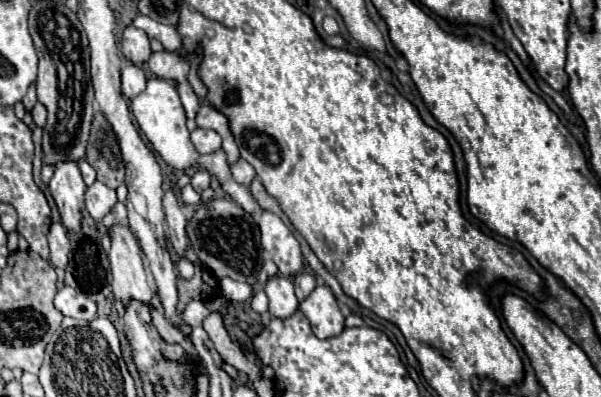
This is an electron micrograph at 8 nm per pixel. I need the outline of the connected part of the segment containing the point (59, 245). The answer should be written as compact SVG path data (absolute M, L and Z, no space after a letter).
M52 223L48 243L50 243L50 263L54 268L65 269L70 260L70 240L62 223Z

